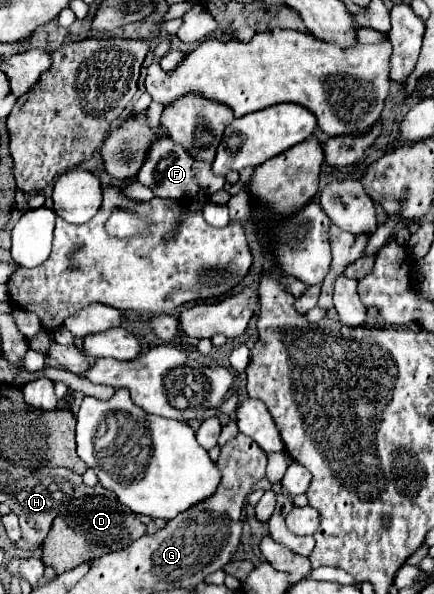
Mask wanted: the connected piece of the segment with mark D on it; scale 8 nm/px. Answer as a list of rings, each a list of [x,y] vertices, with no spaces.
[[[87,495],[73,499],[67,505],[67,511],[55,517],[53,527],[43,543],[41,559],[57,573],[65,573],[81,563],[89,563],[101,557],[103,553],[121,551],[145,533],[147,525],[125,505],[121,505],[113,495]]]

